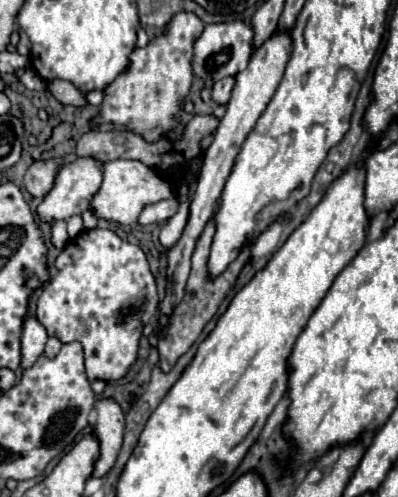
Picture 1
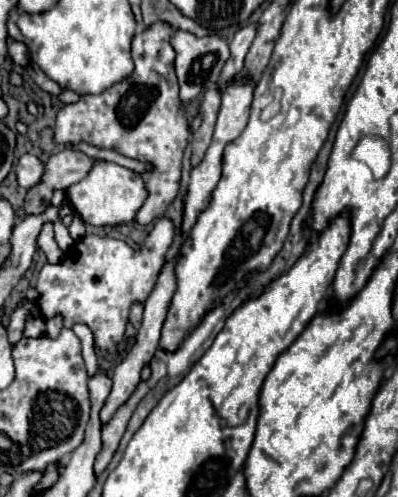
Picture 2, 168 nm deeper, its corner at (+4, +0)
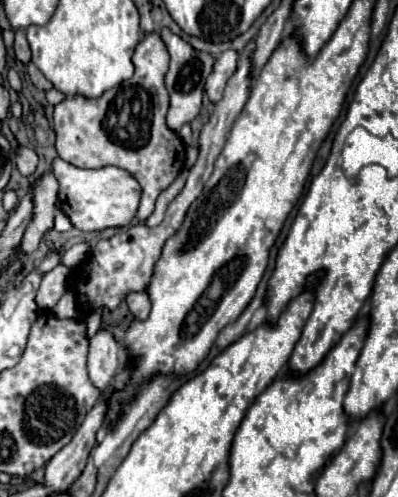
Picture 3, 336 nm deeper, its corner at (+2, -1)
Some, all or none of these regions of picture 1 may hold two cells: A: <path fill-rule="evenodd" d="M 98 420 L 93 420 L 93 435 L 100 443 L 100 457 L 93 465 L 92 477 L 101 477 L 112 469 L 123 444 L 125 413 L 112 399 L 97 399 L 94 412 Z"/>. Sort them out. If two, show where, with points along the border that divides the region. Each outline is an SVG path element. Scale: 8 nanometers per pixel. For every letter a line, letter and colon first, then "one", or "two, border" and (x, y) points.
A: one

